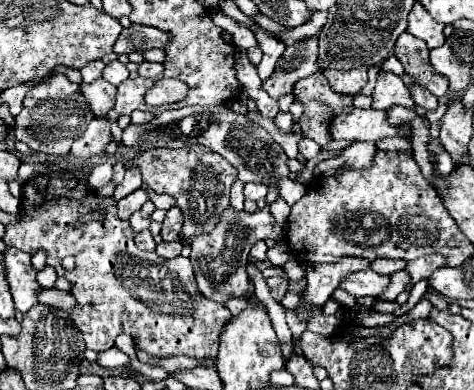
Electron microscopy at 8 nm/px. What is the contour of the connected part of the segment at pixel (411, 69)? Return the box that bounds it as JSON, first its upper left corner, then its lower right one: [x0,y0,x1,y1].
[394,33,448,97]

